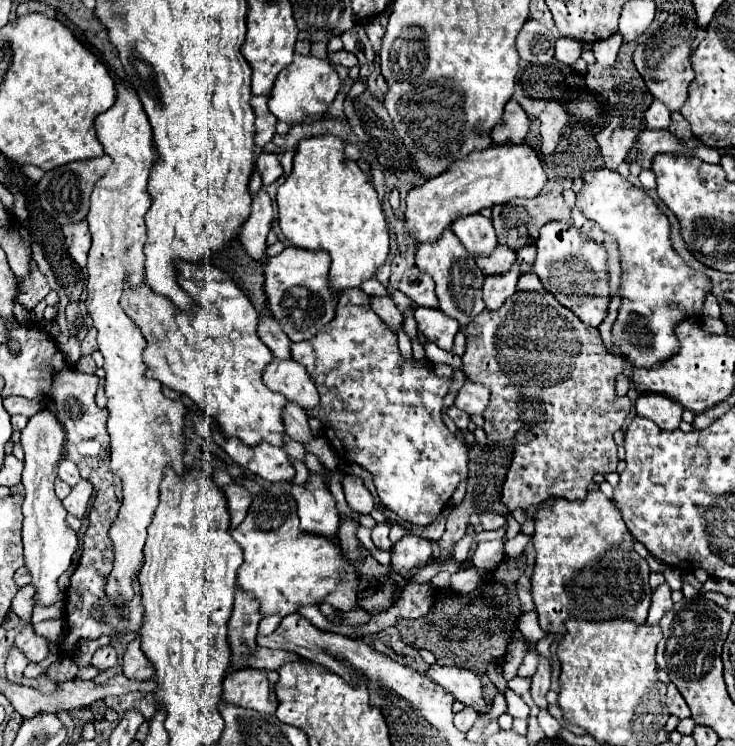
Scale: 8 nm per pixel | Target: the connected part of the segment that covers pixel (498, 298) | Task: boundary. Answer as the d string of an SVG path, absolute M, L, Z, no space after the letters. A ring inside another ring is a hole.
M516 263L516 269L512 273L504 273L500 277L486 277L484 281L484 303L488 311L500 309L506 299L510 299L516 291L516 283L520 277L520 267Z

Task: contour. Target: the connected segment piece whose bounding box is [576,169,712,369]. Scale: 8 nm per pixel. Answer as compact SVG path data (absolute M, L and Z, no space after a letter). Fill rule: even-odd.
M608 169L588 171L582 179L584 179L584 187L576 195L576 207L584 213L586 219L600 225L600 229L612 235L618 243L622 281L620 281L618 317L612 325L614 345L620 351L620 355L630 361L632 367L650 369L654 365L660 365L672 359L678 353L680 341L676 337L676 327L682 321L702 317L706 295L712 293L712 279L708 279L702 271L696 271L694 267L690 267L678 255L678 251L672 247L668 217L658 209L658 205L640 187L624 179L618 171L608 171Z

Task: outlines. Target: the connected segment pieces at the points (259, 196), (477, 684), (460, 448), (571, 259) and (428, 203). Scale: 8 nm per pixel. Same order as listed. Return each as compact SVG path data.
M262 189L260 193L254 193L252 203L252 215L244 223L240 231L240 243L244 251L258 263L266 261L266 235L270 231L270 223L274 219L274 209L268 193Z
M430 665L424 675L442 689L446 689L448 693L452 693L454 699L464 703L466 707L472 707L478 713L486 713L490 709L490 705L486 705L482 697L482 689L484 689L482 681L474 671L464 667Z
M358 289L344 293L344 301L336 307L334 319L318 337L292 345L292 359L306 367L318 387L320 403L308 415L324 421L326 437L340 459L358 463L370 471L380 501L398 517L414 525L430 525L450 501L456 485L468 477L468 449L450 433L442 419L442 401L450 389L450 381L436 377L430 361L420 365L416 361L404 361L396 335L376 317L370 307L370 297Z
M552 221L540 229L536 241L538 255L534 261L534 273L540 277L544 289L548 289L564 307L572 309L586 325L598 327L608 311L608 273L606 251L580 233L570 223Z
M494 145L492 149L484 149L484 153L472 153L472 157L458 161L456 165L452 165L452 169L448 169L448 173L442 173L440 177L428 179L424 185L410 189L408 197L406 197L404 229L406 229L408 237L412 237L416 243L436 243L440 239L442 231L452 225L452 221L472 215L472 213L480 213L480 209L486 209L492 205L512 201L516 197L524 197L524 199L536 197L542 191L544 183L546 183L546 173L540 165L538 153L532 147L528 147L528 145Z

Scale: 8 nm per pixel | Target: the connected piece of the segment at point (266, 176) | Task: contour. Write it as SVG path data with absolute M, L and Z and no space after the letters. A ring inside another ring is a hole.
M260 153L256 159L256 167L260 171L264 185L274 183L282 175L282 165L280 165L280 159L276 153Z

